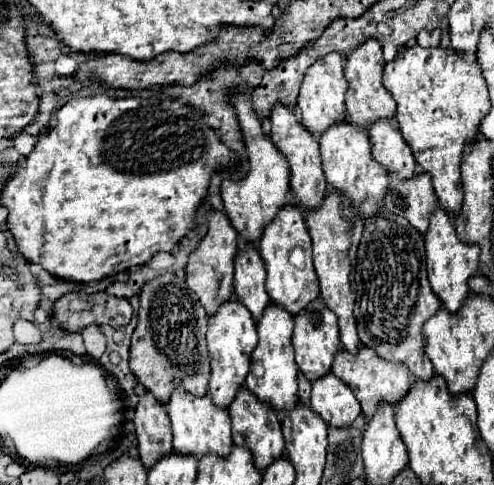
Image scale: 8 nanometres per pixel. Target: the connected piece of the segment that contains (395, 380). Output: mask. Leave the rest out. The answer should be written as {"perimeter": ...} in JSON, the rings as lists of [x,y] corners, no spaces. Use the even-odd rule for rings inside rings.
{"perimeter":[[[360,345],[358,353],[346,353],[346,349],[340,349],[334,355],[332,373],[354,389],[354,395],[360,401],[366,417],[374,415],[376,405],[380,401],[396,403],[410,389],[410,371],[406,369],[406,365],[398,365],[394,361],[382,361],[382,357],[378,357],[378,353],[374,353],[372,349],[366,349],[366,345]]]}

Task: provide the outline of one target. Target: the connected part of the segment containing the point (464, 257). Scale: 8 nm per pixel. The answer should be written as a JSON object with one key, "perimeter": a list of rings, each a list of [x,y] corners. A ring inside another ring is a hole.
{"perimeter":[[[438,205],[434,213],[430,213],[430,225],[424,235],[426,241],[426,267],[428,267],[428,281],[440,301],[450,309],[458,311],[462,301],[468,297],[468,277],[478,273],[478,245],[462,245],[458,235],[454,233],[454,225],[450,215]]]}

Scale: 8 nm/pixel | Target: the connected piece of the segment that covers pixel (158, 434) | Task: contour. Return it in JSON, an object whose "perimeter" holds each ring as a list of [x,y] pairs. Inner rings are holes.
{"perimeter":[[[150,391],[140,395],[134,413],[138,453],[144,467],[152,467],[158,457],[172,451],[172,431],[164,405]]]}

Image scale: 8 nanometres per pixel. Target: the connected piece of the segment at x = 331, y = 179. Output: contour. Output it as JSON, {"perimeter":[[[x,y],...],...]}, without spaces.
{"perimeter":[[[348,119],[340,121],[338,125],[332,125],[320,135],[320,155],[322,169],[330,187],[346,193],[346,197],[364,217],[372,217],[380,211],[384,193],[392,177],[390,173],[386,173],[386,169],[382,169],[382,165],[378,165],[378,161],[374,161],[370,153],[370,135],[366,127],[354,125]]]}

